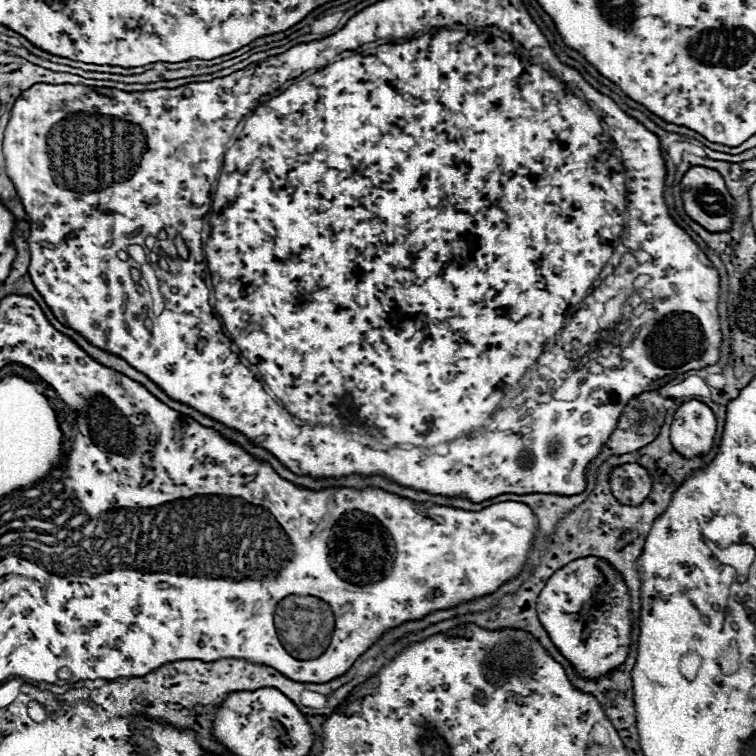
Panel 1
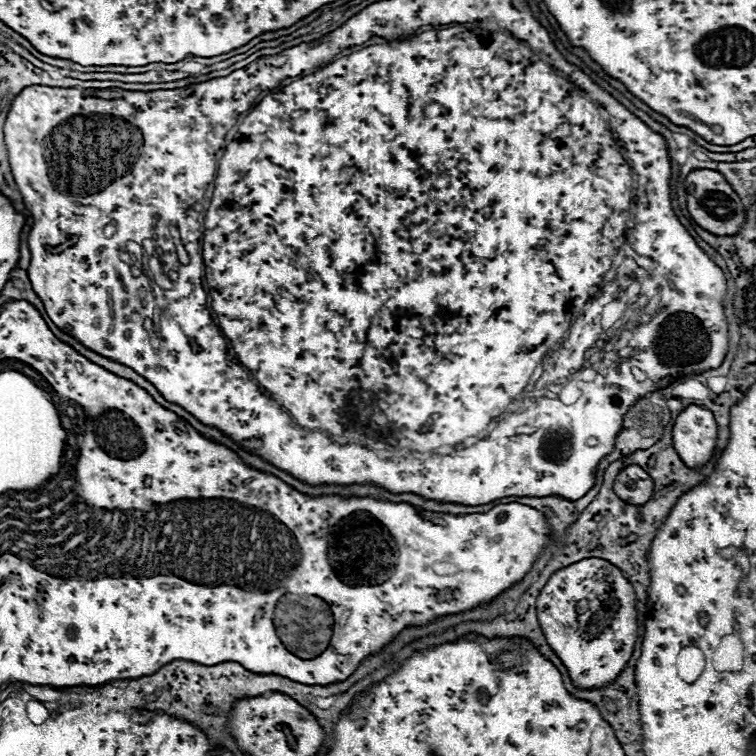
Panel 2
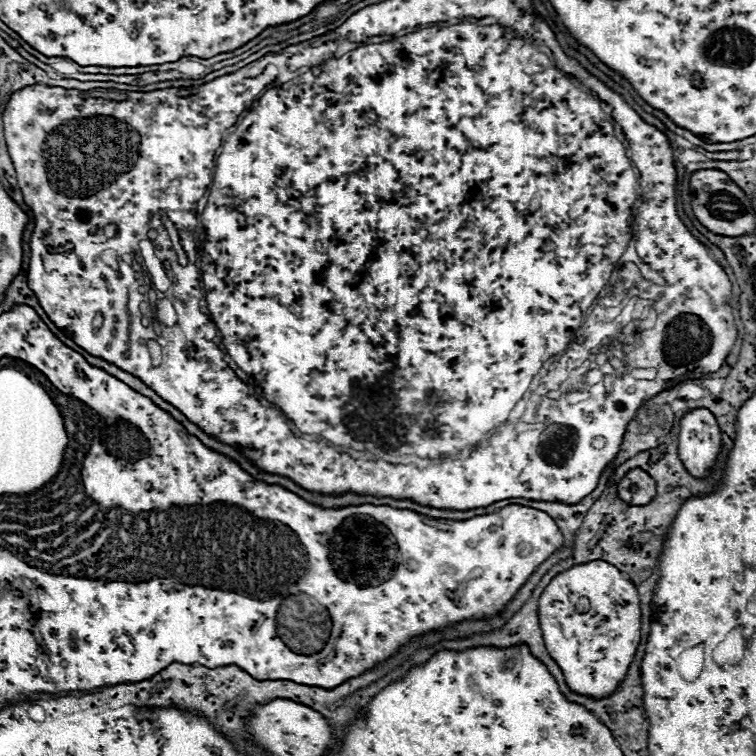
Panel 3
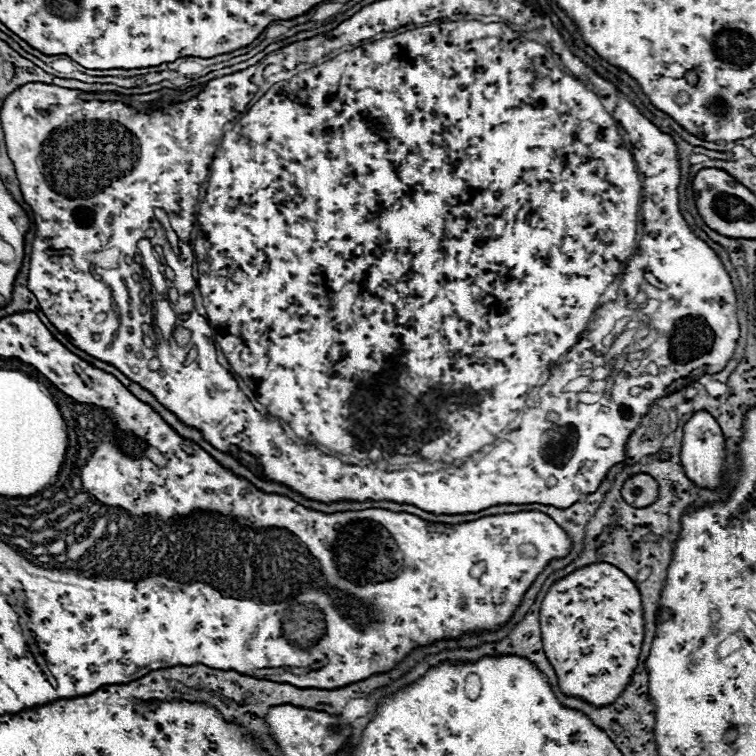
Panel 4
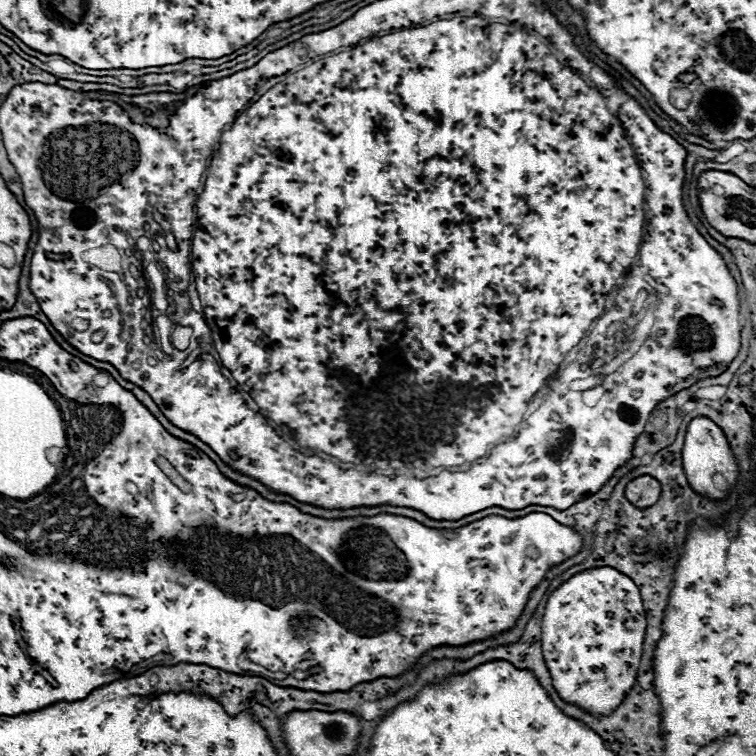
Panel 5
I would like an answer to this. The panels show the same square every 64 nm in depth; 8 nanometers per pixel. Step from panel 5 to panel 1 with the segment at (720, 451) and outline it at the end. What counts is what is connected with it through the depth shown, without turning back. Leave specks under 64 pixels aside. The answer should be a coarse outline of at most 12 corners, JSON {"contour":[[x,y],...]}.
{"contour":[[682,402],[670,426],[676,452],[706,454],[716,434],[714,412]]}

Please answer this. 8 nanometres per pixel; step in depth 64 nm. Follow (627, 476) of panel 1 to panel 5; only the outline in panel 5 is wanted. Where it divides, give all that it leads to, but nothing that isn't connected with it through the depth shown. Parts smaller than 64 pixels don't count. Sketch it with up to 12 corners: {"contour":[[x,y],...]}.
{"contour":[[652,476],[626,484],[624,496],[636,508],[658,502],[660,484]]}

